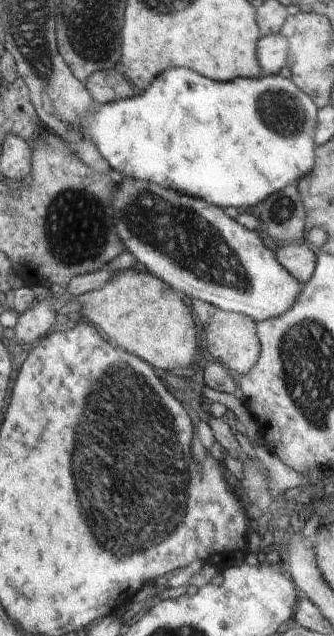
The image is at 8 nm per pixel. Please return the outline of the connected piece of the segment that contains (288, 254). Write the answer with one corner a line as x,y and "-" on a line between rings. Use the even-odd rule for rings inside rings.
304,240
280,244
275,255
291,275
306,285
318,265
316,250

